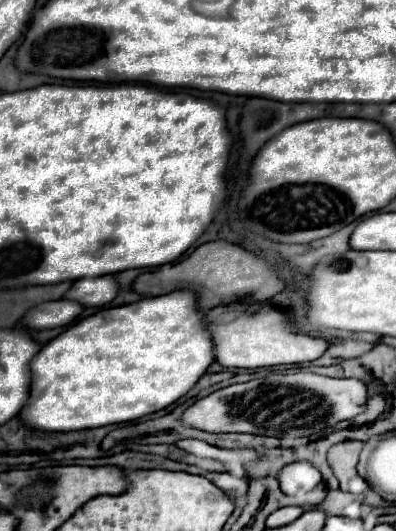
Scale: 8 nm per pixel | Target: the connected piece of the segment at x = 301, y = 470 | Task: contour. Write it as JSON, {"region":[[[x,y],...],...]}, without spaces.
{"region":[[[289,463],[285,465],[279,475],[279,485],[281,485],[281,491],[287,493],[287,495],[301,495],[301,493],[307,493],[311,491],[313,487],[317,487],[321,483],[321,473],[317,471],[315,465],[311,463]]]}

